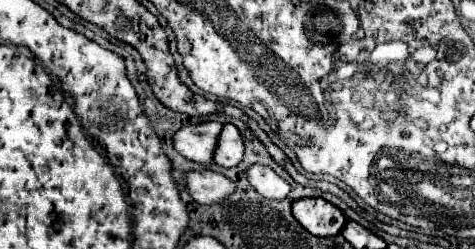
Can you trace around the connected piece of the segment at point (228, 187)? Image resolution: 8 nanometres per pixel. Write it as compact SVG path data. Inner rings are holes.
M209 169L187 171L185 183L189 195L201 205L219 203L235 191L235 185L227 177L223 177L221 173L213 173Z

